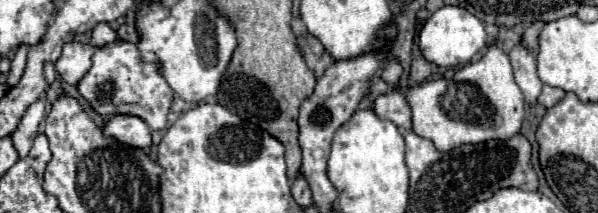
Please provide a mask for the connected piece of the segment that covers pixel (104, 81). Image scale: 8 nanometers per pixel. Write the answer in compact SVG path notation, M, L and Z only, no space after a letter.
M116 40L94 52L92 68L80 80L78 92L92 106L96 104L96 112L100 116L134 114L146 120L146 124L152 130L162 130L166 126L166 116L170 112L170 104L174 98L172 88L166 84L158 70L158 64L142 62L138 48L124 40Z

